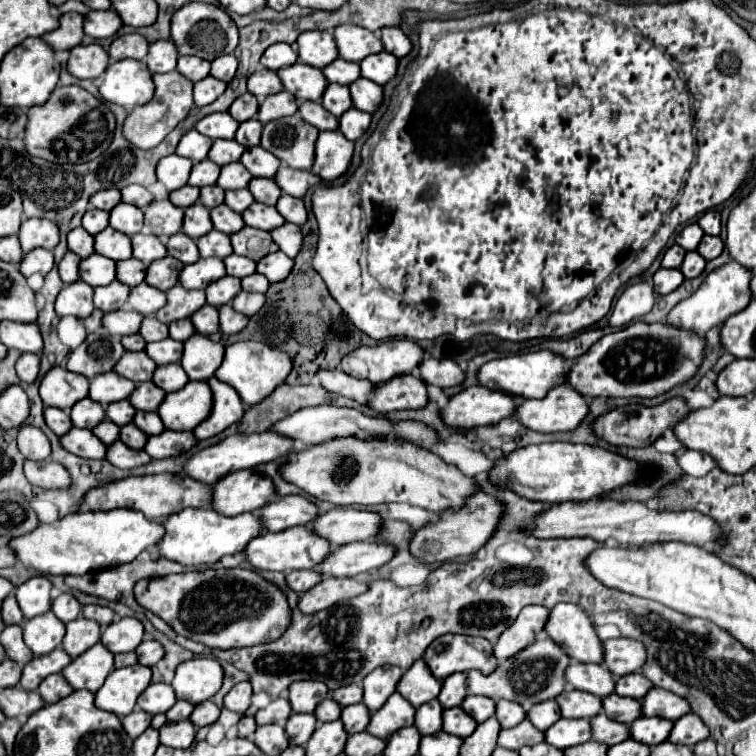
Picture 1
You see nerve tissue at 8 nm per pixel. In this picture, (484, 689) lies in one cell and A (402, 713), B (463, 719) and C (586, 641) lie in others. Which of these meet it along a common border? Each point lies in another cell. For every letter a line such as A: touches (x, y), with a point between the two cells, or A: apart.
A: apart
B: apart
C: touches (559, 645)

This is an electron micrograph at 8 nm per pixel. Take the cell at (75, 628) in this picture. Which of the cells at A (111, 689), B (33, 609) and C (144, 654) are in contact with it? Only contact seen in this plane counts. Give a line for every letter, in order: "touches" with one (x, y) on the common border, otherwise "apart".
A: apart
B: apart
C: apart

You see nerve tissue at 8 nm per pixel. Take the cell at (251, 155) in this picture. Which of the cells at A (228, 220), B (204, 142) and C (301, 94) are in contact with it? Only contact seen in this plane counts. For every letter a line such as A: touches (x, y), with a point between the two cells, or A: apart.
A: apart
B: apart
C: apart

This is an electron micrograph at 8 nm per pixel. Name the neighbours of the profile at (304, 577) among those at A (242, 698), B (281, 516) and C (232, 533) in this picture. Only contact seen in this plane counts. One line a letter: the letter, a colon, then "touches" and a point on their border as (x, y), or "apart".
A: apart
B: apart
C: apart

